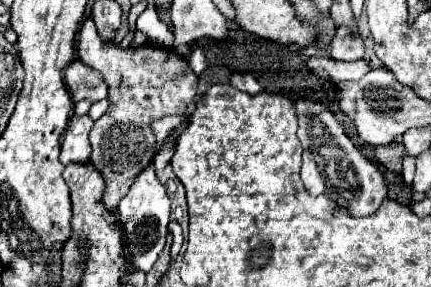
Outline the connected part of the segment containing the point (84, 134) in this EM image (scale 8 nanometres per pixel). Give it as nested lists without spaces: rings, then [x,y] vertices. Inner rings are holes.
[[[72,115],[62,139],[62,153],[60,161],[68,163],[88,163],[90,159],[90,141],[88,133],[94,121],[90,115]]]

